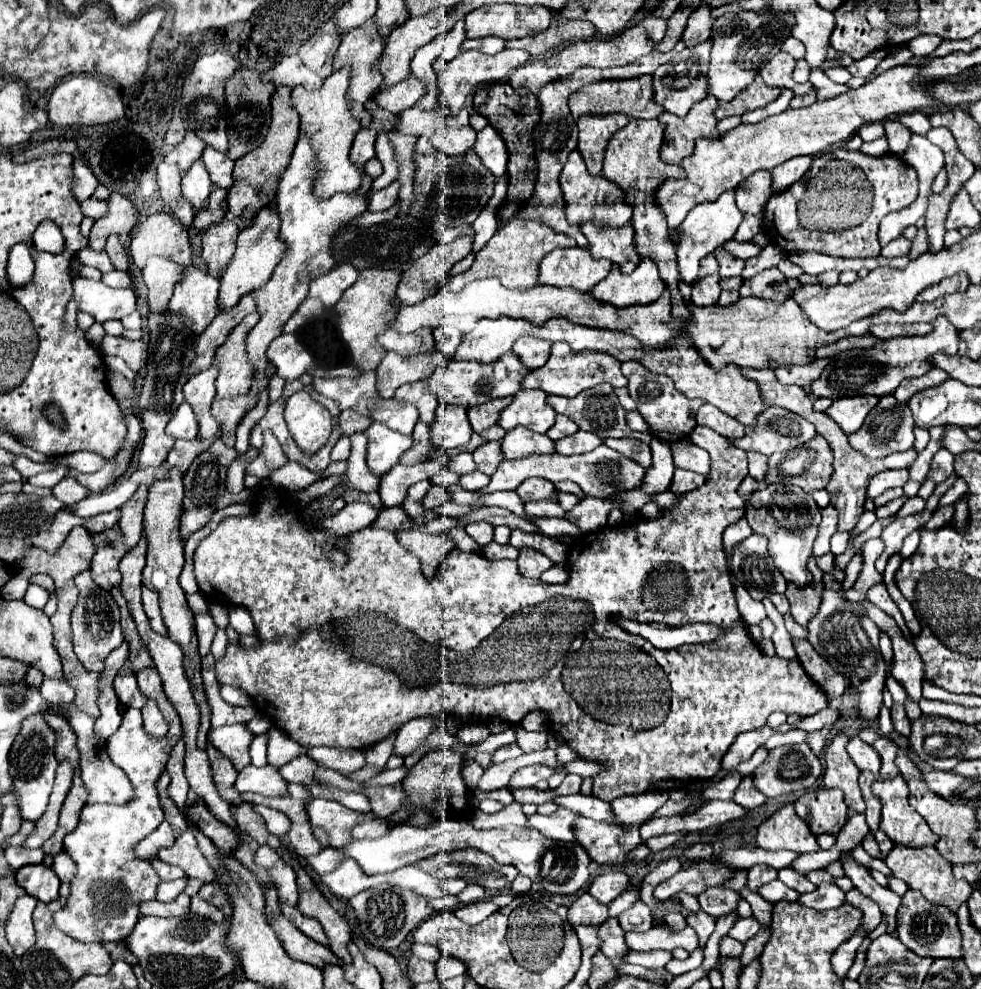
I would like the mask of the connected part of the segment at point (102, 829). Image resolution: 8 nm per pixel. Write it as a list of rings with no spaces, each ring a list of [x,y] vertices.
[[[127,709],[121,727],[107,739],[107,753],[117,767],[127,771],[135,787],[135,801],[129,805],[85,805],[75,833],[63,839],[63,849],[75,859],[79,871],[71,883],[65,907],[53,913],[53,921],[65,935],[81,943],[123,941],[139,919],[139,903],[155,899],[159,885],[151,863],[135,855],[135,845],[163,821],[155,783],[169,757],[167,739],[149,739],[141,725],[141,713]]]

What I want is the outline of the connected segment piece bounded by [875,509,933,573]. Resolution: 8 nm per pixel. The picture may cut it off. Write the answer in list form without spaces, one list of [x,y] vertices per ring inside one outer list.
[[[923,509],[923,511],[913,513],[913,515],[909,515],[909,517],[895,519],[895,521],[891,521],[891,525],[887,525],[887,527],[883,529],[881,539],[883,539],[883,543],[885,543],[885,551],[881,553],[881,557],[879,557],[879,559],[877,559],[877,563],[875,563],[879,573],[883,573],[883,569],[885,569],[887,561],[889,561],[889,557],[901,551],[903,539],[905,539],[909,533],[913,533],[913,531],[921,529],[921,527],[929,521],[929,517],[931,517],[931,515],[933,515],[931,511]]]

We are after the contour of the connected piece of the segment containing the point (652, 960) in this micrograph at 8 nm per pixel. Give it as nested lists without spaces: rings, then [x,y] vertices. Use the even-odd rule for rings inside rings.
[[[631,951],[627,955],[627,963],[635,963],[635,965],[643,965],[643,967],[649,967],[649,969],[659,969],[659,967],[665,967],[671,959],[671,953],[669,951],[651,951],[651,953],[637,953],[637,951]]]

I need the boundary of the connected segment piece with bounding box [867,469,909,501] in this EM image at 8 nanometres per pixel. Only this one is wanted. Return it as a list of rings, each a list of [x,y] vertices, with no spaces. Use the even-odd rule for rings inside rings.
[[[901,469],[901,471],[881,471],[881,473],[877,473],[877,475],[871,479],[871,483],[869,483],[869,487],[867,487],[867,499],[871,501],[871,499],[879,497],[879,495],[881,495],[883,491],[887,491],[887,489],[903,487],[907,479],[909,479],[907,469]]]

